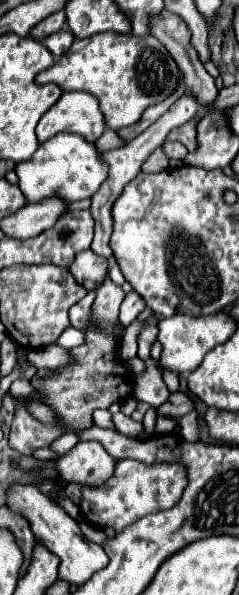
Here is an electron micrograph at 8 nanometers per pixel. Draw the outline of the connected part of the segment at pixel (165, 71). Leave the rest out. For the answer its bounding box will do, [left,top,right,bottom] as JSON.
[36,34,178,130]

